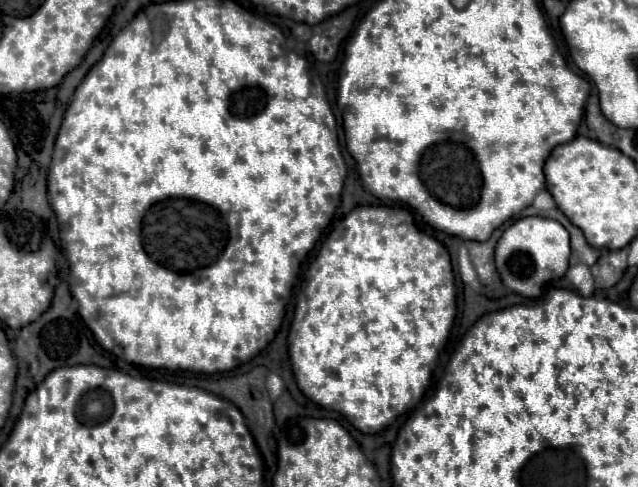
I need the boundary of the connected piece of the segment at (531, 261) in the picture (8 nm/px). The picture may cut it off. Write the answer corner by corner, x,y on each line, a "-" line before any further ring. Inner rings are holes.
523,217
523,219
515,221
501,235
495,247
495,265
503,283
511,291
525,297
539,297
543,293
543,287
553,279
561,279
569,267
569,253
571,253
569,233
559,221
553,219
541,217

